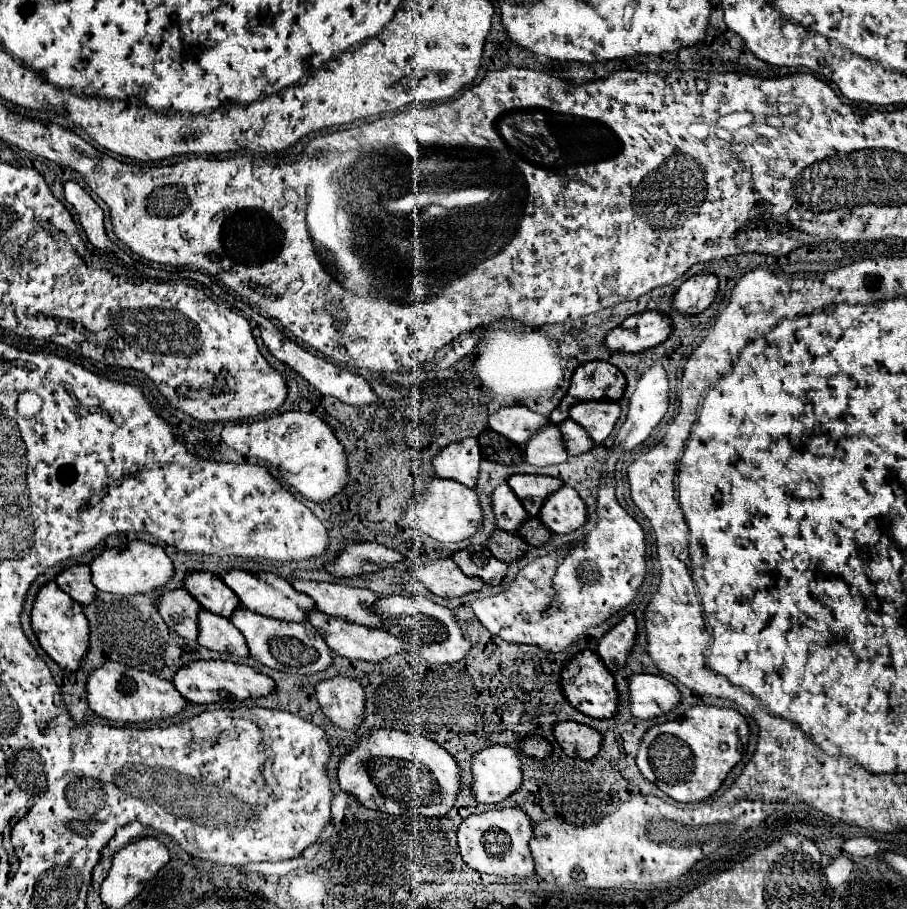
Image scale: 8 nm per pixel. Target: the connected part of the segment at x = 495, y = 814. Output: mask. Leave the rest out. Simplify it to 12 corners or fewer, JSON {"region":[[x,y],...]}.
{"region":[[517,807],[473,813],[457,831],[471,869],[535,873],[531,819]]}

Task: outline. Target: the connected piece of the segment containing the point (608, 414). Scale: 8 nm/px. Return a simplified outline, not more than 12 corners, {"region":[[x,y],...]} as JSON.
{"region":[[585,401],[569,409],[595,443],[613,431],[619,403]]}

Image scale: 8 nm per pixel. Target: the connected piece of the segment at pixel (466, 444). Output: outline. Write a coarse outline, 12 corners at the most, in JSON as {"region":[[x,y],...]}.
{"region":[[465,439],[433,457],[437,477],[475,487],[479,443]]}

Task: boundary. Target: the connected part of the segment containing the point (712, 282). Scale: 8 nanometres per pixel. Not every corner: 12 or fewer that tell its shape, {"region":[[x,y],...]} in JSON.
{"region":[[695,275],[677,287],[671,305],[697,315],[715,299],[715,275]]}

